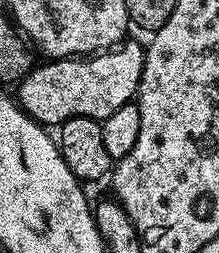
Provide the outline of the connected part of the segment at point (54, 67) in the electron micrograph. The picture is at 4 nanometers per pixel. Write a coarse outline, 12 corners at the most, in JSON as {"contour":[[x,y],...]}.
{"contour":[[130,40],[35,64],[18,105],[43,127],[97,121],[138,95]]}

